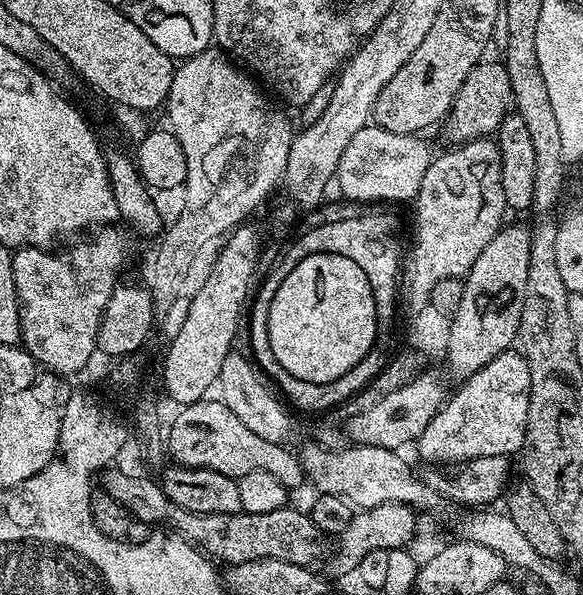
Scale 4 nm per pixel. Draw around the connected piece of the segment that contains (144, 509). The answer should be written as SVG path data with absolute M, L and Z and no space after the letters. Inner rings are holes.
M107 469L102 472L102 494L116 499L131 515L132 520L162 525L182 535L188 543L198 547L204 555L220 564L221 562L223 565L230 565L258 559L280 559L289 561L293 565L311 567L319 558L322 560L328 554L327 547L323 544L325 536L317 529L317 525L313 525L310 514L306 510L298 511L297 508L291 507L292 505L284 505L273 509L273 513L249 513L244 510L235 515L189 513L189 509L181 509L181 505L173 505L173 501L165 497L162 486L156 480L154 483L151 479L138 479L135 475L126 475L123 471L115 470Z

